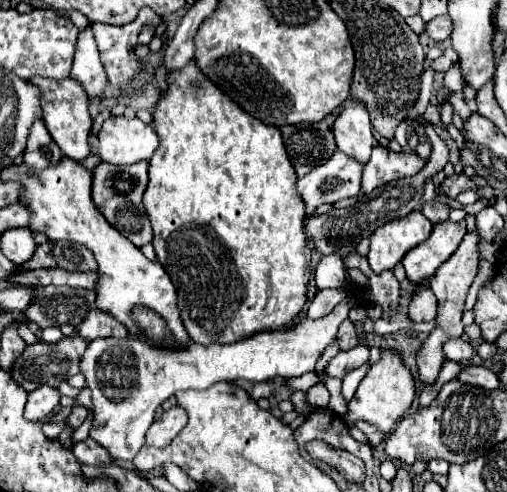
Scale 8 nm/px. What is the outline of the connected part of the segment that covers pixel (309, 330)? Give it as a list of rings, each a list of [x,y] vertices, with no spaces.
[[[345,298],[335,306],[335,310],[323,318],[311,320],[301,318],[299,322],[293,322],[289,326],[283,326],[281,330],[265,330],[255,336],[249,336],[245,340],[239,340],[235,344],[189,344],[183,350],[167,350],[159,348],[147,342],[141,342],[137,338],[99,338],[93,340],[83,358],[81,358],[81,374],[87,378],[87,386],[93,392],[93,404],[95,404],[95,416],[91,426],[91,438],[107,448],[113,460],[131,462],[139,448],[145,444],[145,432],[149,430],[153,422],[155,408],[161,406],[167,398],[171,398],[179,390],[205,390],[217,382],[223,380],[249,380],[249,382],[267,382],[273,378],[293,378],[303,376],[305,372],[316,371],[317,360],[325,352],[325,348],[337,340],[337,328],[347,318],[351,308],[351,298]]]

